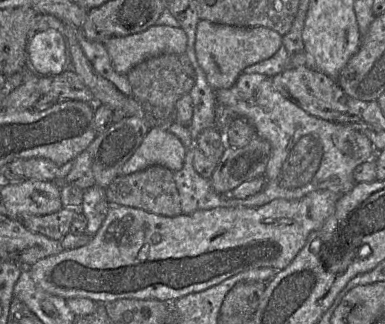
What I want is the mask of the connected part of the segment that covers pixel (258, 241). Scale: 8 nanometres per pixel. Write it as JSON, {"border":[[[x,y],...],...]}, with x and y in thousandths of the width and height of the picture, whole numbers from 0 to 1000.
{"border":[[[826,586],[779,614],[714,614],[675,639],[556,642],[452,670],[319,633],[286,633],[260,707],[229,753],[164,772],[57,827],[73,827],[99,886],[166,923],[216,917],[255,938],[304,923],[455,932],[475,914],[540,892],[642,833],[738,830],[792,759],[805,719],[831,707],[868,654],[886,602],[891,599],[857,586]]]}

